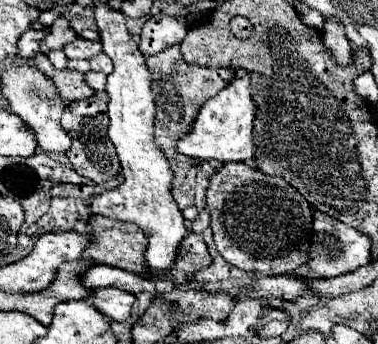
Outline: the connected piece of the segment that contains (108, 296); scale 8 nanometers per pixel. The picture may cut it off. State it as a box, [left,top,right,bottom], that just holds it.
[88,287,136,321]

